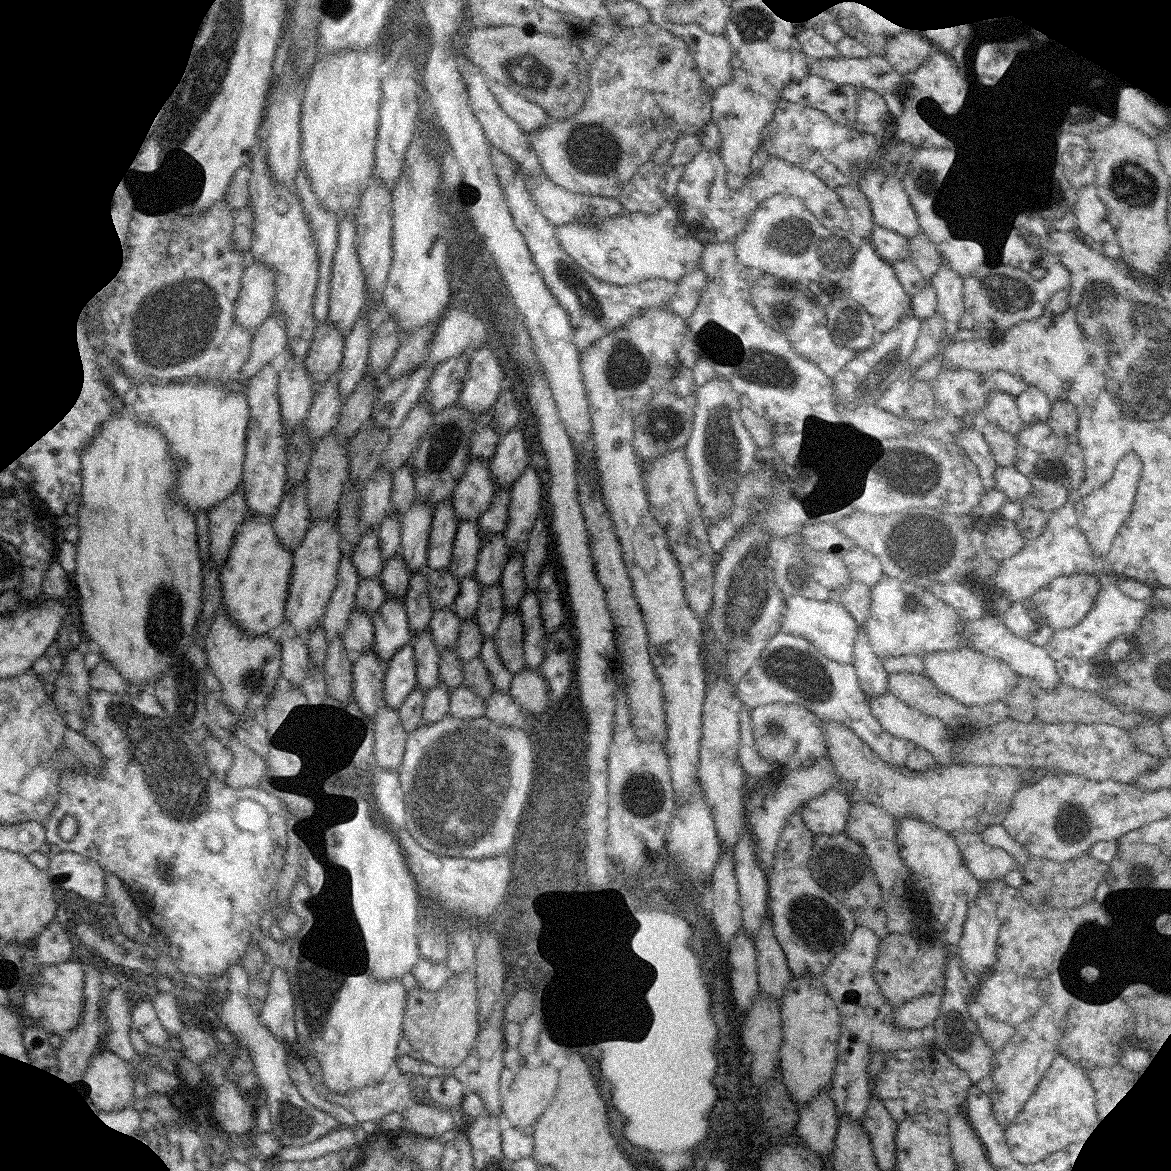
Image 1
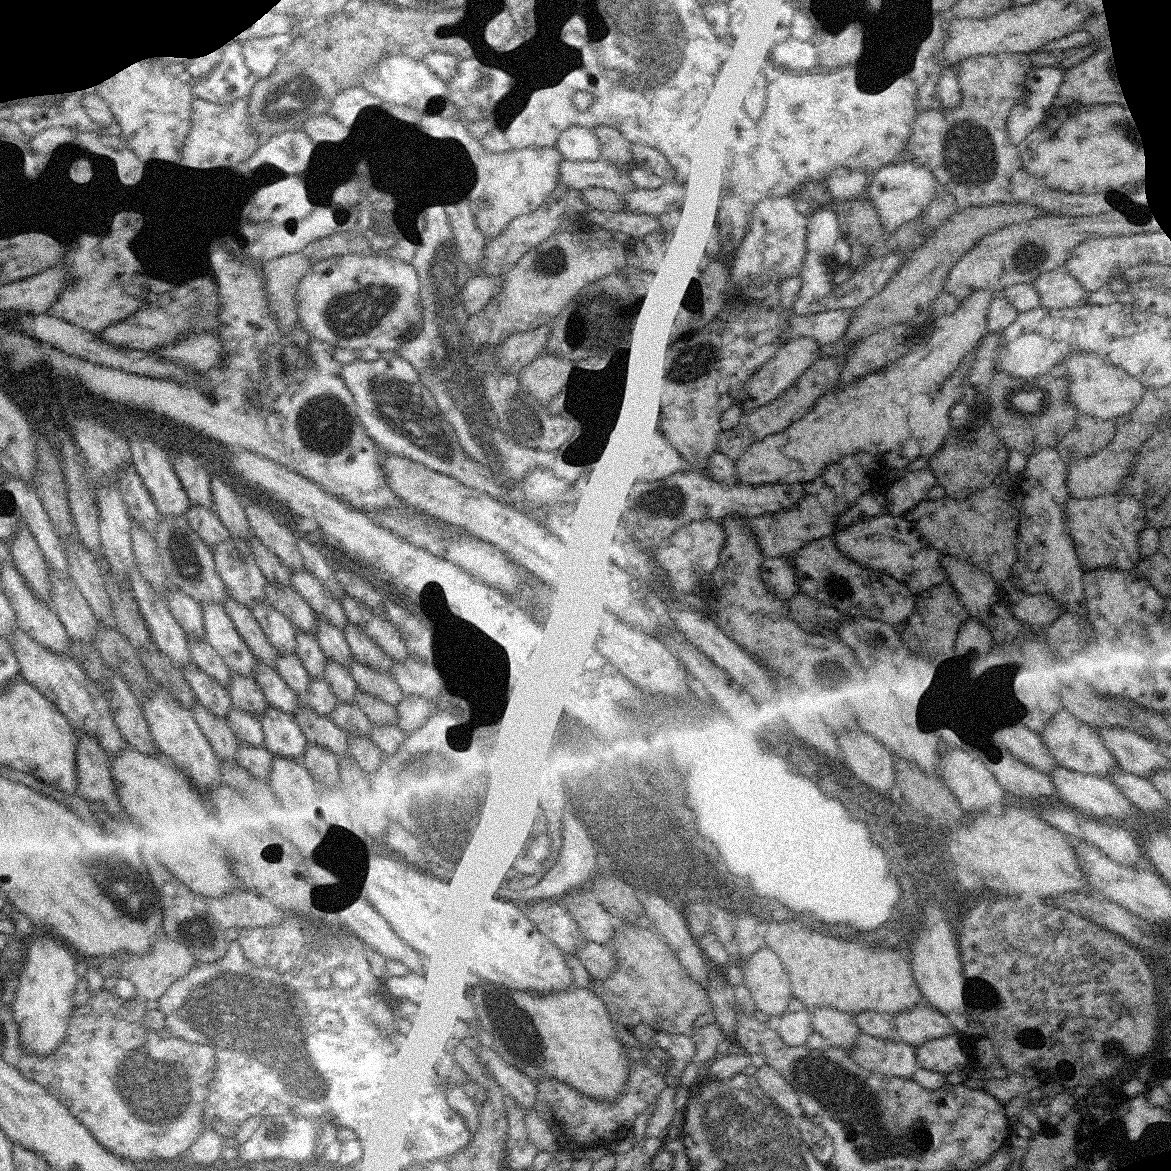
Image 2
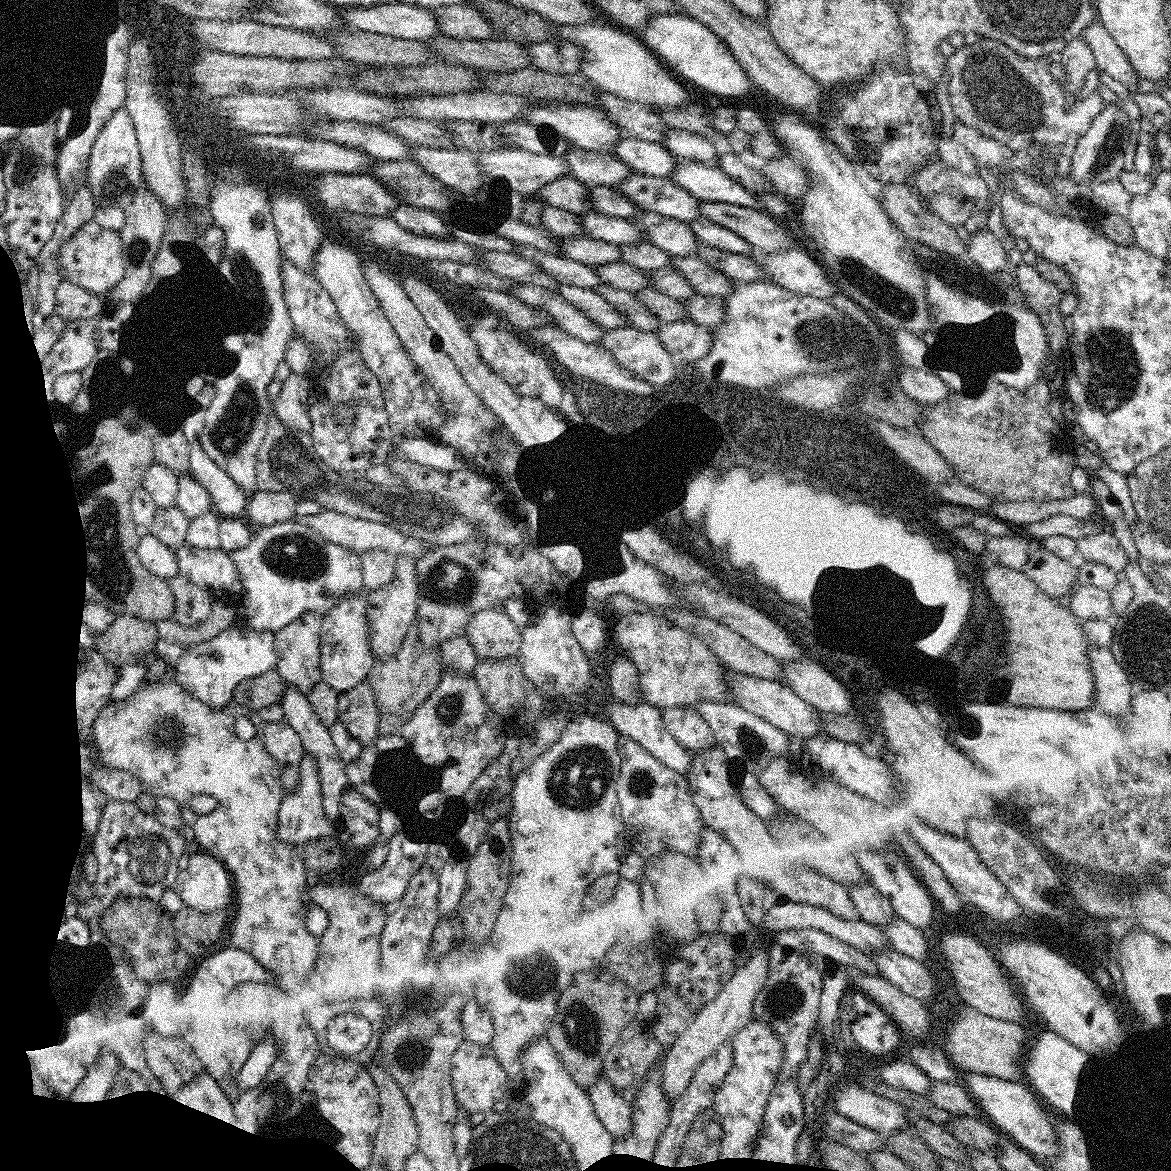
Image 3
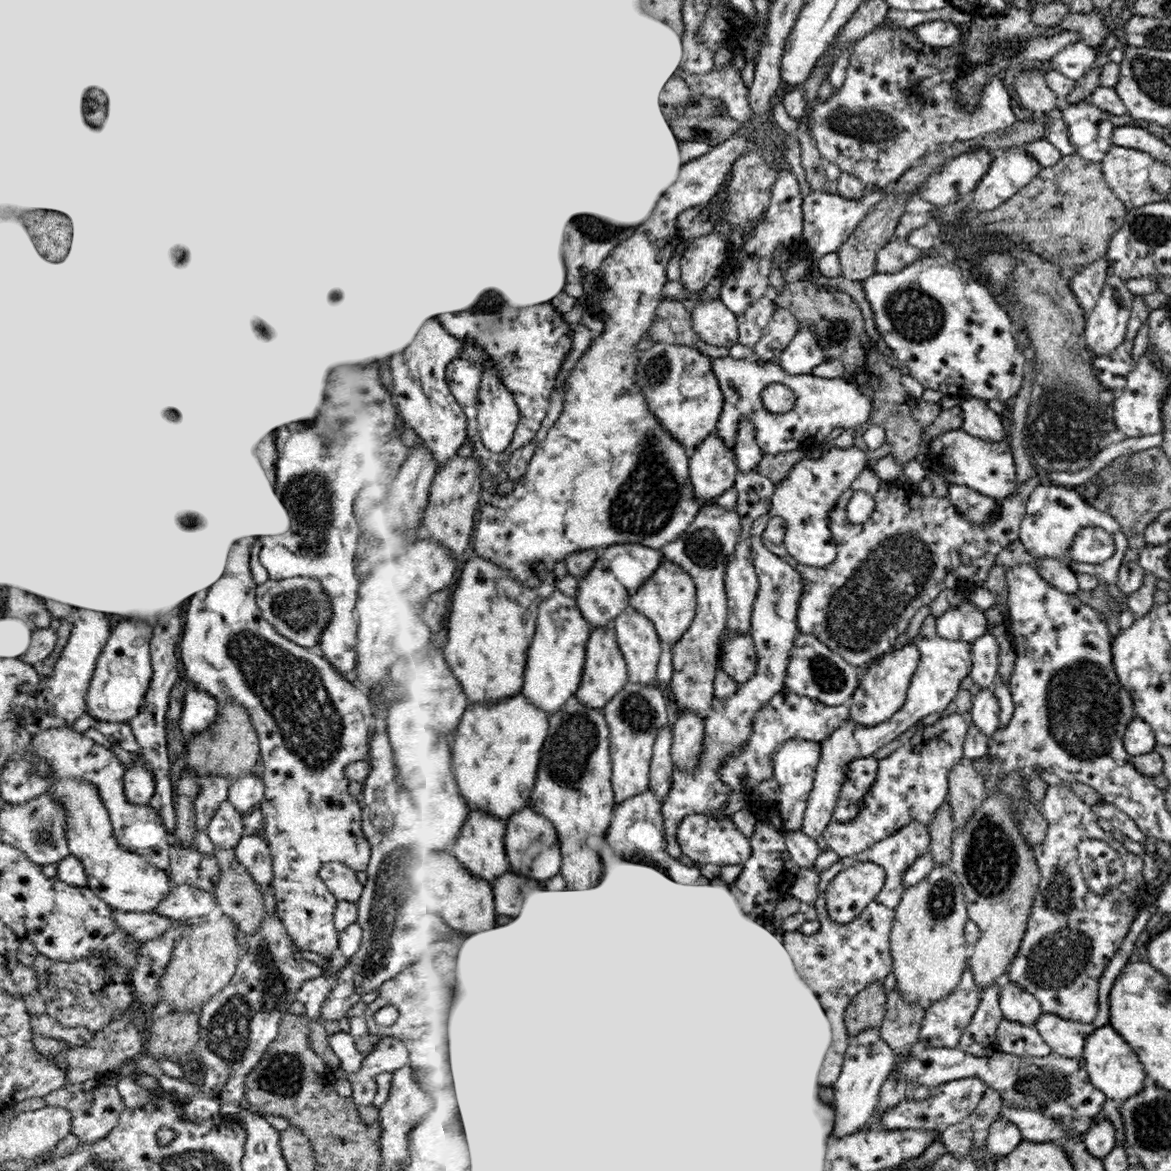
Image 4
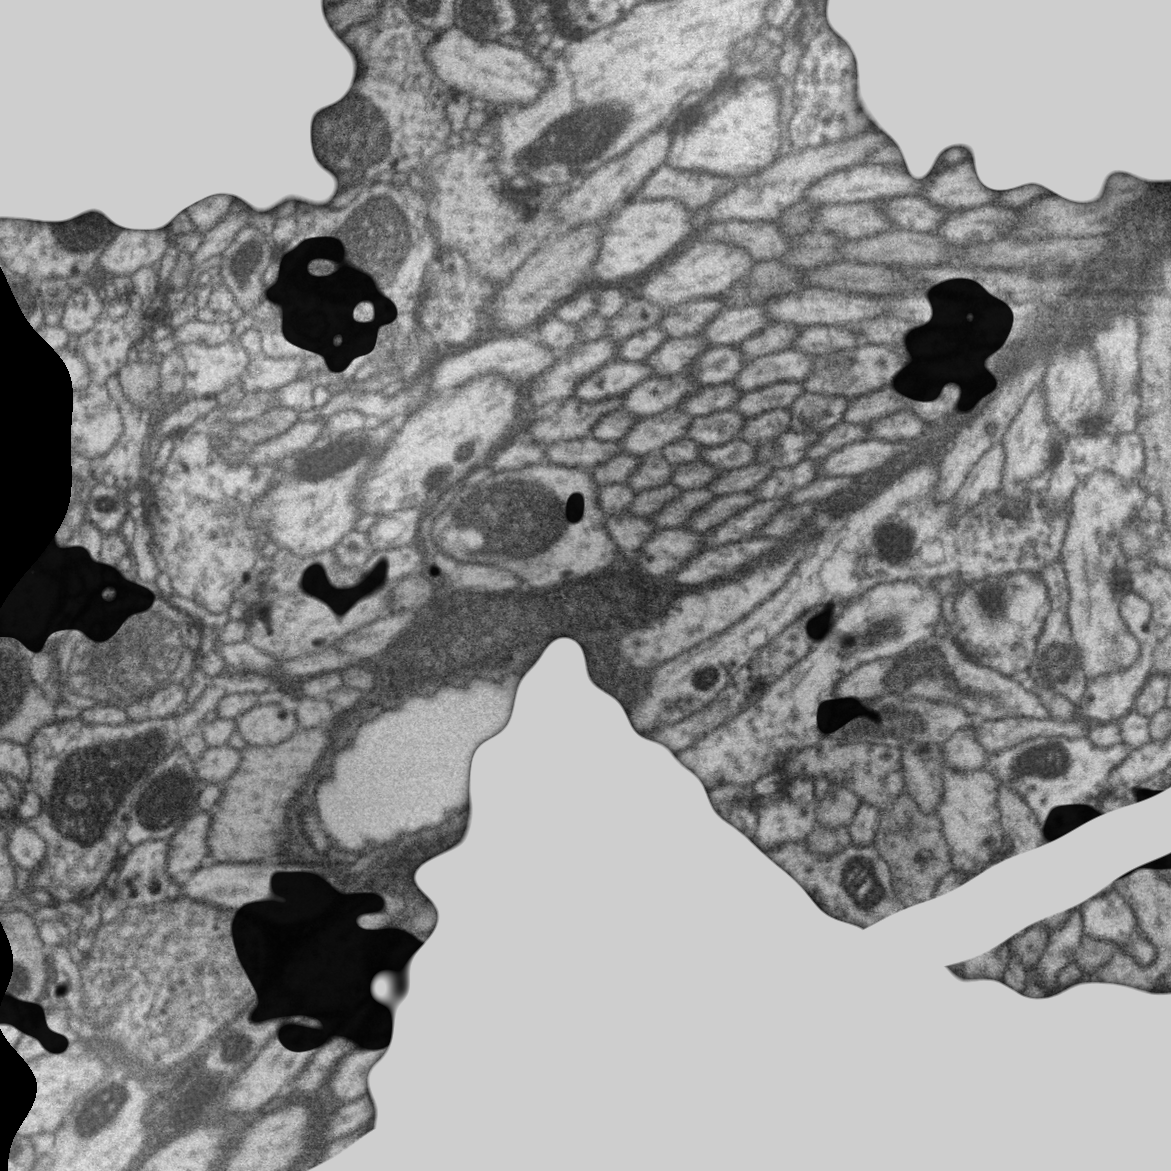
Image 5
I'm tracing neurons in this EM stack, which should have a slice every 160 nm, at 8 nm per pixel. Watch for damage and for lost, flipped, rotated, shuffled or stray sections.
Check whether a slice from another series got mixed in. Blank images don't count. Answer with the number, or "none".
4

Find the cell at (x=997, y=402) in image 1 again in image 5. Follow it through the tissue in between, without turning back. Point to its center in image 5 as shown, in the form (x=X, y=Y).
(x=1064, y=942)

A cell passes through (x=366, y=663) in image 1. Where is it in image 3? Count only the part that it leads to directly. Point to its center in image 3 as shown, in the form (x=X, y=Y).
(x=706, y=183)

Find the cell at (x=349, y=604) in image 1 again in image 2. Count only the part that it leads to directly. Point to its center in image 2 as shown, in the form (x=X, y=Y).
(x=218, y=734)

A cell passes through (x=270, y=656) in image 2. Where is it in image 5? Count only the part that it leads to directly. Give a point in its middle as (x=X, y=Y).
(x=781, y=396)

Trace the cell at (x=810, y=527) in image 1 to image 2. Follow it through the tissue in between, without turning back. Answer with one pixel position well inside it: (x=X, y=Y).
(x=544, y=375)

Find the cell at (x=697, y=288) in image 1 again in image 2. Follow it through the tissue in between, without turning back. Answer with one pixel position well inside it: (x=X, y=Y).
(x=281, y=274)

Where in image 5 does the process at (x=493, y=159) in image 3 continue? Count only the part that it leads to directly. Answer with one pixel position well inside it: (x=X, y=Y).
(x=793, y=367)

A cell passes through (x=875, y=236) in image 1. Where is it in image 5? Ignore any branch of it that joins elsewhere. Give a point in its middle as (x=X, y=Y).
(x=1153, y=696)

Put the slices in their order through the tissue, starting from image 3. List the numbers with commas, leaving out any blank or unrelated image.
3, 5, 2, 1

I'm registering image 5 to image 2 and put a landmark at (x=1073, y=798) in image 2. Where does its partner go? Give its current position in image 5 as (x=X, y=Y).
(x=328, y=1070)

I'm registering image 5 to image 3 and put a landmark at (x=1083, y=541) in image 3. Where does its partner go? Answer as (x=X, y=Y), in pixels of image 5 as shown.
(x=253, y=696)

